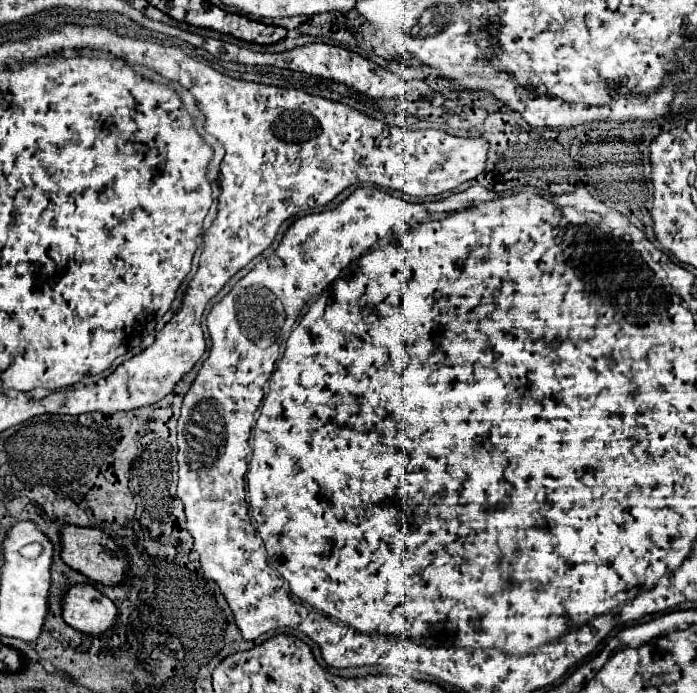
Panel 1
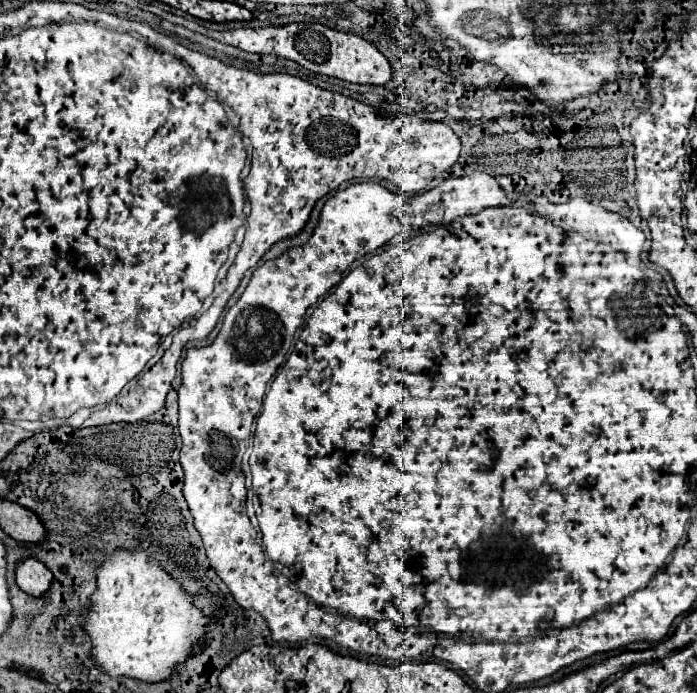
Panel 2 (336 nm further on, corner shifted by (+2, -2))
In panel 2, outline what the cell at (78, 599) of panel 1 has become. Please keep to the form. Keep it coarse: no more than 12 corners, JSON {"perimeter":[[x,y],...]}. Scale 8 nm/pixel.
{"perimeter":[[35,558],[17,566],[19,588],[35,598],[53,584],[51,570]]}

